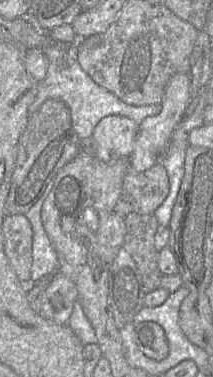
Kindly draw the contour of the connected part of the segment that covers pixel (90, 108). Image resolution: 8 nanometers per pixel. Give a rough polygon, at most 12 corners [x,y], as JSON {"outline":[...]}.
{"outline":[[53,40],[29,116],[60,99],[72,126],[91,140],[106,116],[140,125],[160,104],[129,105],[96,84],[79,65],[75,47]]}

